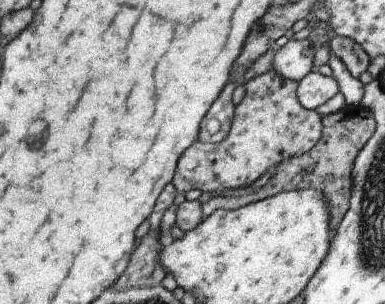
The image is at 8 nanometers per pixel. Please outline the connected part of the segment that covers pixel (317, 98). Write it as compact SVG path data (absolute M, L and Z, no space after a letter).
M313 70L297 83L297 99L308 110L314 110L315 107L323 105L327 99L331 99L338 92L337 82L332 76L325 76Z

